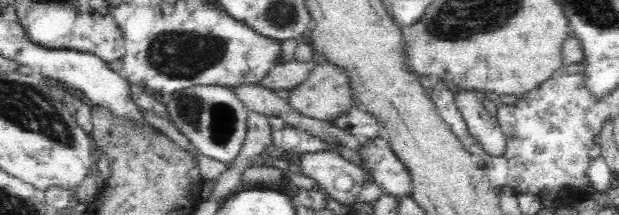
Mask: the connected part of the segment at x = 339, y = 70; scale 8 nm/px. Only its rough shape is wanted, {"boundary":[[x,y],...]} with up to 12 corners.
{"boundary":[[320,59],[291,107],[331,122],[361,105],[352,75]]}

